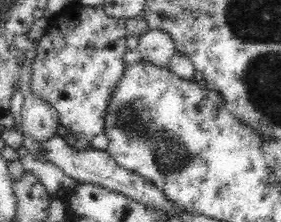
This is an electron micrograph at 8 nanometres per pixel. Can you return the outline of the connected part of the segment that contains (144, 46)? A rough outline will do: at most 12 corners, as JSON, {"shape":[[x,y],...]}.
{"shape":[[162,30],[139,38],[144,62],[165,67],[177,52]]}

